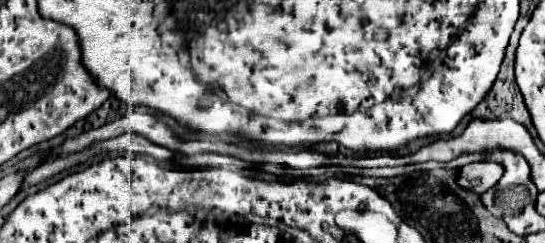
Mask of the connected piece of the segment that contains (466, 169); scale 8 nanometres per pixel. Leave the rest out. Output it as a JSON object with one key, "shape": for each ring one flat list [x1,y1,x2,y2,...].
{"shape":[[492,161,468,163,458,169,458,187,480,195,482,191,492,189,500,181,502,171,504,171,502,165,492,163]]}

